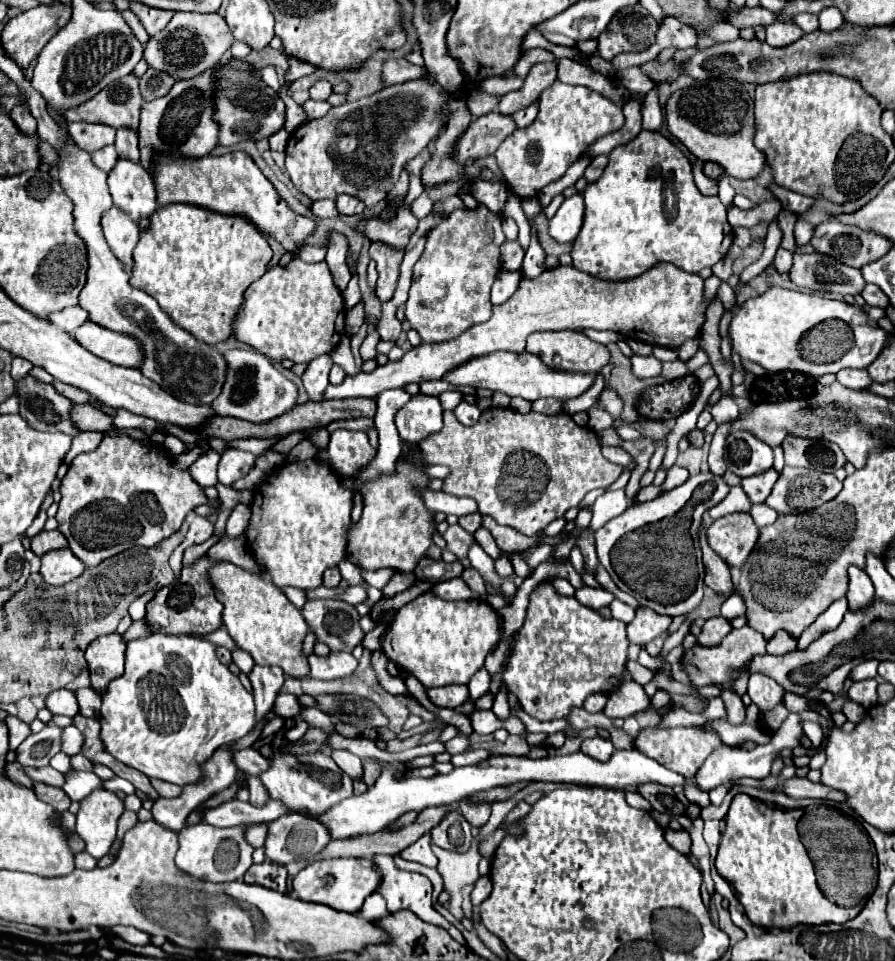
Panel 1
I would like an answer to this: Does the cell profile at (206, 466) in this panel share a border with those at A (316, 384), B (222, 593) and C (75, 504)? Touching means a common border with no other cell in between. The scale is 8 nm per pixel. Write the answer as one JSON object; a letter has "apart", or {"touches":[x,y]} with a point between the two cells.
{"A":"apart","B":"apart","C":{"touches":[194,479]}}

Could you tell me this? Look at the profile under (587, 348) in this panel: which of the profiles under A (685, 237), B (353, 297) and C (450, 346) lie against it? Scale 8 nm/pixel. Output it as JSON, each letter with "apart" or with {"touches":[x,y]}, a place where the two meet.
{"A":"apart","B":"apart","C":{"touches":[550,330]}}

